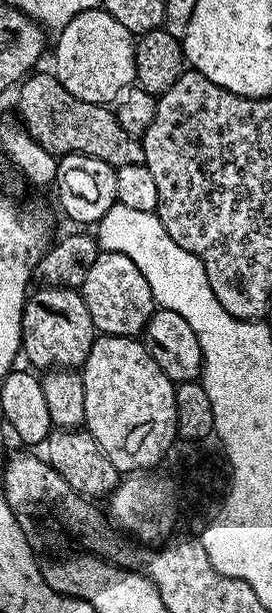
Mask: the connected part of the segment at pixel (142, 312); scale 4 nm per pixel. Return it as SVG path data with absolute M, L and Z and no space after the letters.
M105 250L99 254L86 276L82 293L86 312L90 312L90 320L97 331L113 338L143 335L152 313L158 308L152 299L150 284L146 284L146 276L142 276L142 272L138 272L138 264L134 264L130 256L122 256L122 252Z

